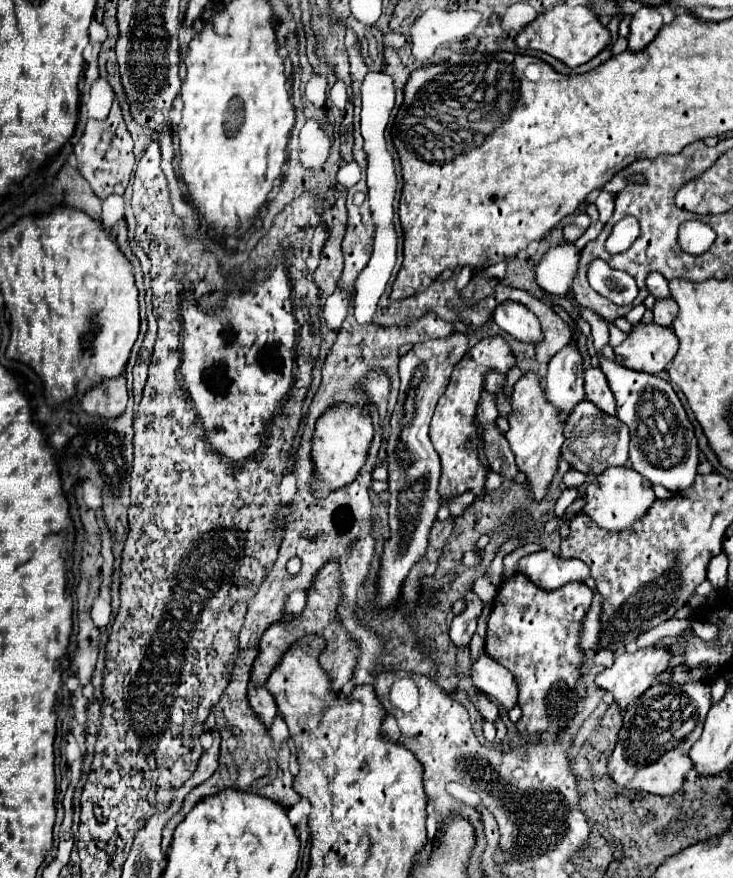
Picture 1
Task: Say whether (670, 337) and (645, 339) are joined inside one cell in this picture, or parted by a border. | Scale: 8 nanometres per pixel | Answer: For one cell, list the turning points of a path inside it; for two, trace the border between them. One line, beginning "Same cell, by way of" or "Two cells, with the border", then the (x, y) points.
Same cell, by way of (657, 342)

